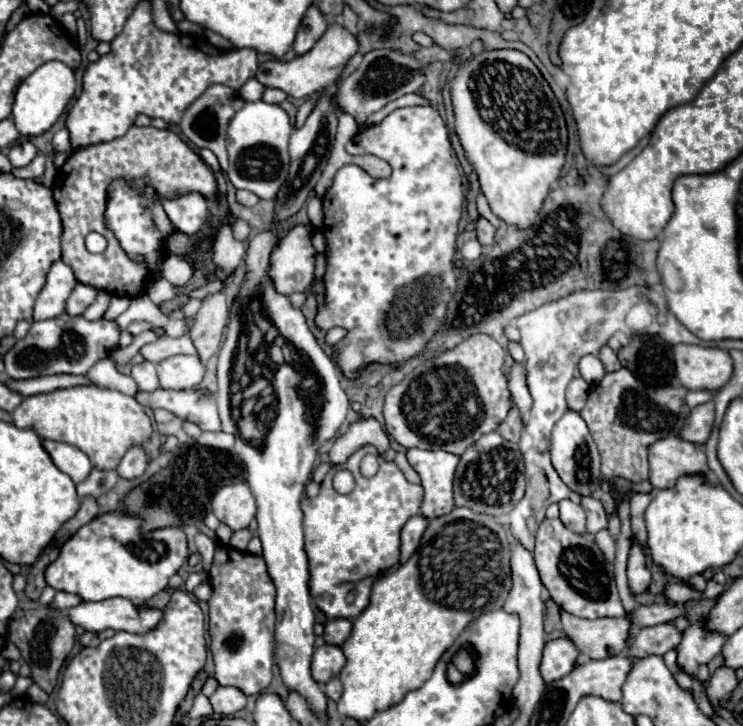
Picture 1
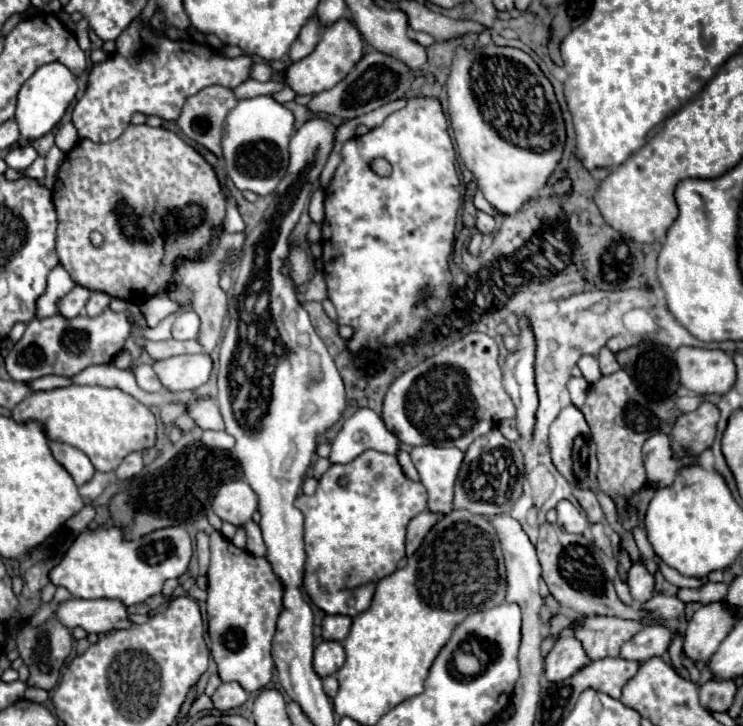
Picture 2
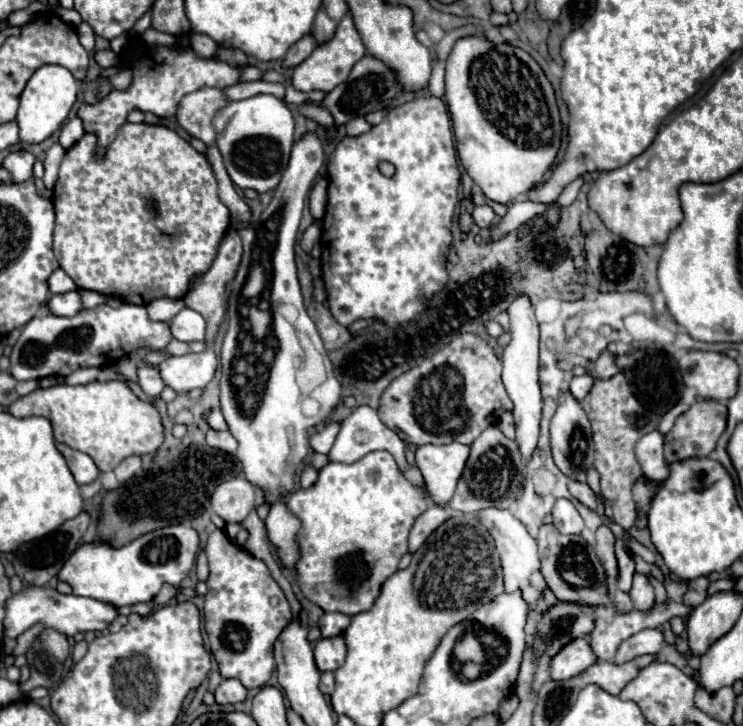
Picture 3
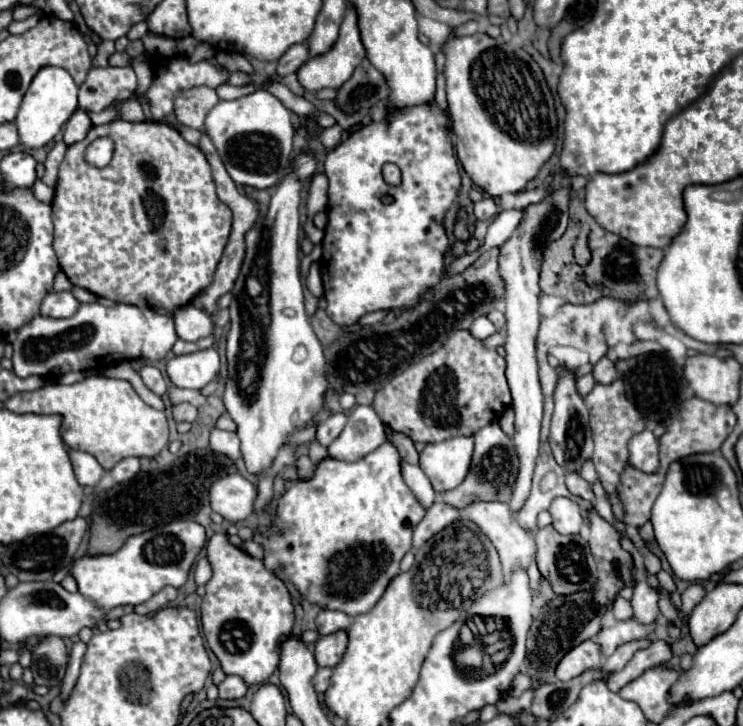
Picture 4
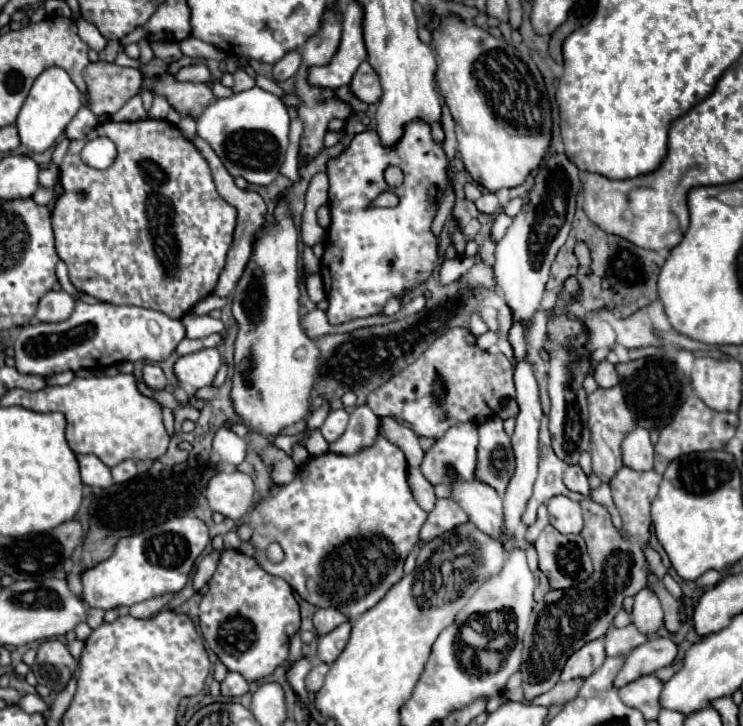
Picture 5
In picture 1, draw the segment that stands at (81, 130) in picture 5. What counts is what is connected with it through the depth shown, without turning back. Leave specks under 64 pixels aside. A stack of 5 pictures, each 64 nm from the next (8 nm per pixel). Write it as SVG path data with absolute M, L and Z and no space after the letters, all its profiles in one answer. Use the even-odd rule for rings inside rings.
M62 128L60 132L54 134L52 146L56 152L68 152L70 150L70 136L68 136L68 128Z

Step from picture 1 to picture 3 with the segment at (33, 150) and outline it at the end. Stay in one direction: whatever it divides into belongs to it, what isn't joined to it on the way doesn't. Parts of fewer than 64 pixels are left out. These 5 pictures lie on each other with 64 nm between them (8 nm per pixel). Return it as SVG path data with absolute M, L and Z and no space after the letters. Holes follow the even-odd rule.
M18 150L18 152L10 152L4 162L2 162L2 168L6 168L10 174L12 174L12 180L16 184L20 182L26 182L30 180L34 174L32 174L32 166L34 166L36 158L34 154L26 152L26 150Z

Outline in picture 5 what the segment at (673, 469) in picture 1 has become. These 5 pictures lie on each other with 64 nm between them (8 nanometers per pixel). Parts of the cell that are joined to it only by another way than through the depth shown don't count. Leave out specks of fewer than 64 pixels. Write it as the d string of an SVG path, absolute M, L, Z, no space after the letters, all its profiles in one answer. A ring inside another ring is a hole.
M634 428L622 440L622 462L632 470L650 470L654 464L654 446L646 428Z

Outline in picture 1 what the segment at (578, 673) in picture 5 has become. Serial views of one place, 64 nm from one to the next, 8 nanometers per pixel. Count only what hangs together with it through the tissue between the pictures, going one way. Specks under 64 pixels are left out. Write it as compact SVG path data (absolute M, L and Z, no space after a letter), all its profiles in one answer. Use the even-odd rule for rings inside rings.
M558 638L546 644L544 658L540 664L540 672L544 682L560 680L572 672L572 668L578 664L578 646L568 638Z

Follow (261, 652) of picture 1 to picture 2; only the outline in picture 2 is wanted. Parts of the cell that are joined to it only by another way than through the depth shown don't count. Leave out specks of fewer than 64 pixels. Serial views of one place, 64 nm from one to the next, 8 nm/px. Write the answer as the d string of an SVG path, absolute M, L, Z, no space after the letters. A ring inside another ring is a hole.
M218 530L210 534L206 616L212 642L210 650L222 682L236 680L246 692L262 690L270 682L274 670L270 648L278 616L284 610L282 596L282 586L266 558L236 548Z

